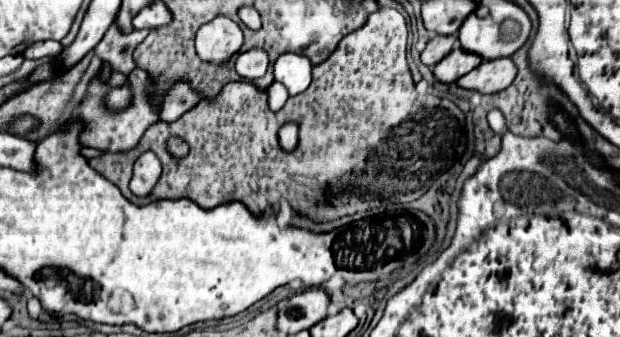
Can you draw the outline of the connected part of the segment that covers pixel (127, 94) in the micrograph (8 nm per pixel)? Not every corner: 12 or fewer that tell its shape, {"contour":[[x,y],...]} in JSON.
{"contour":[[127,85],[111,89],[107,107],[113,111],[129,107],[131,91]]}

